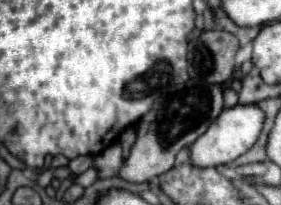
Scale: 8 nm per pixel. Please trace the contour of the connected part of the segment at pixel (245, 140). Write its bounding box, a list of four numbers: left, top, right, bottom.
[190,104,264,168]

